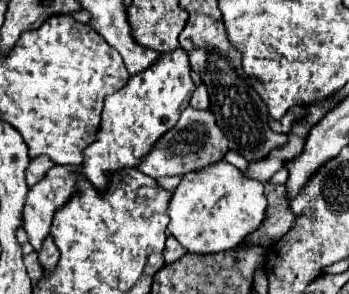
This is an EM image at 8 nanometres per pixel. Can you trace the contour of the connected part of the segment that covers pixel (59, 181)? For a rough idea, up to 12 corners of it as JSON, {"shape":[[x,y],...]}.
{"shape":[[56,165],[30,187],[24,229],[36,251],[54,211],[76,193],[80,167]]}

